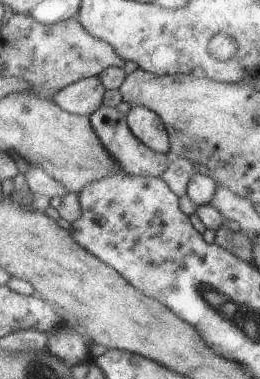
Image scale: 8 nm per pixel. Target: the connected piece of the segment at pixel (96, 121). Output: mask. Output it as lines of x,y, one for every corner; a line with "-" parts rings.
100,106
97,112
90,116
94,130
98,134
102,144
113,154
114,158
122,164
122,168
128,175
140,175
146,177
160,177
170,168
173,157
170,154
162,154
150,150
146,144
142,144
142,140
138,140
134,136
134,132
130,129
127,114
124,114
114,107

